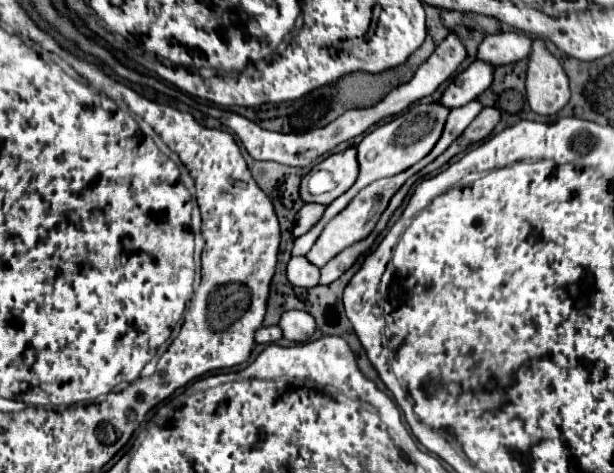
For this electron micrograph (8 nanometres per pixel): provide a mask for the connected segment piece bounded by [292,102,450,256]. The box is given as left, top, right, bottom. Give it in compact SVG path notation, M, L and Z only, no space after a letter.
M440 102L434 104L416 104L412 108L408 108L408 112L392 118L390 122L376 126L372 132L368 132L362 142L356 146L356 158L358 158L358 180L352 184L352 188L348 192L344 192L342 196L338 196L332 204L326 206L324 216L310 228L310 232L306 232L304 236L294 240L294 248L292 248L292 256L306 256L308 250L312 248L312 244L316 242L316 238L320 236L322 228L340 212L348 206L348 202L370 182L380 180L380 178L388 178L394 174L404 172L406 168L414 166L418 160L422 160L438 142L446 116L448 116L448 108L444 108Z

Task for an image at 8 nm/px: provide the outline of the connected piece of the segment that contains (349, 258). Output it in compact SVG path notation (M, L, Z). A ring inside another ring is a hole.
M384 214L382 220L376 224L376 228L374 228L374 232L372 232L370 236L366 236L364 240L358 240L356 244L344 248L344 250L342 250L340 254L336 254L326 266L322 266L322 268L320 268L320 284L332 284L334 280L338 280L338 278L356 262L356 258L372 246L372 242L374 242L376 236L384 230L384 226L386 226L388 220L390 220L390 216Z

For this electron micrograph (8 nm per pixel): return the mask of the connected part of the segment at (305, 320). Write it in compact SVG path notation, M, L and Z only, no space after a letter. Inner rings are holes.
M304 310L282 312L278 326L280 326L284 338L290 342L308 342L316 330L314 318Z

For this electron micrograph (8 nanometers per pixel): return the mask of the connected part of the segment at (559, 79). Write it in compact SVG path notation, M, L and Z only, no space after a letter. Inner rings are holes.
M540 38L532 40L526 70L526 102L532 112L550 116L562 110L570 100L568 78L560 62L548 52Z

